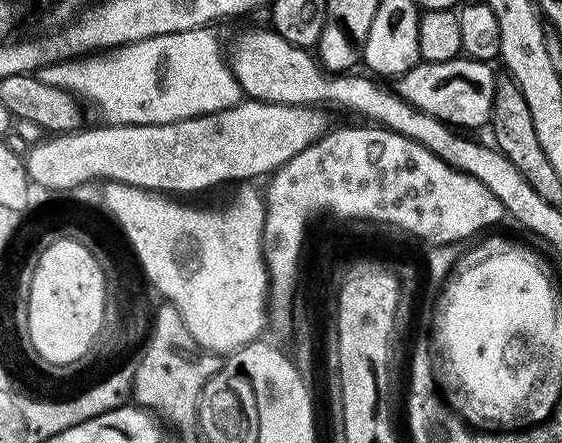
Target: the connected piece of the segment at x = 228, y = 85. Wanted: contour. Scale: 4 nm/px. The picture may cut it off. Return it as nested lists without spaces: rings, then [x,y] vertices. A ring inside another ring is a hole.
[[[205,27],[142,39],[101,52],[99,55],[44,65],[36,70],[34,76],[50,87],[65,89],[81,102],[89,101],[105,117],[105,122],[114,125],[172,124],[175,121],[189,120],[191,117],[208,117],[211,113],[233,108],[242,100],[240,84],[236,82],[232,67],[226,60],[225,50],[222,45],[220,49],[220,41],[212,31]]]

